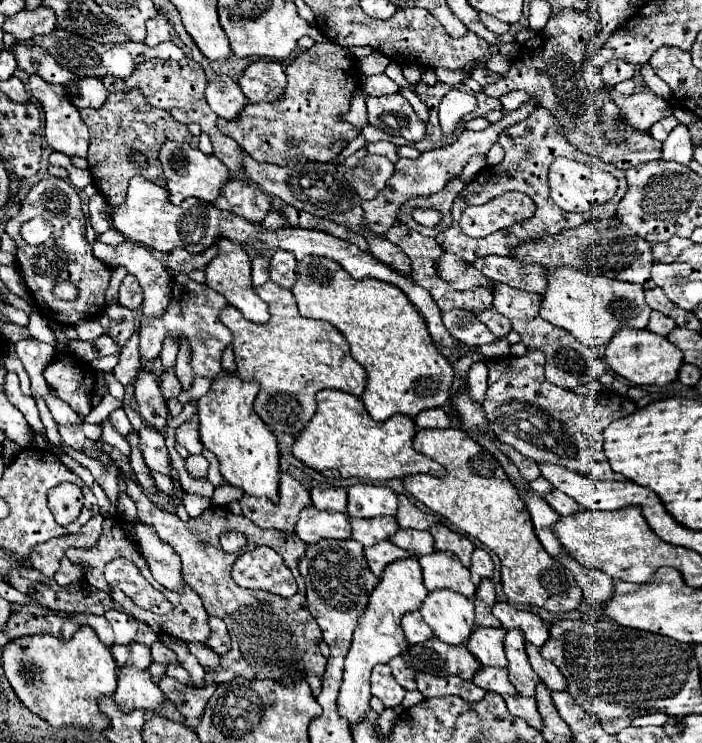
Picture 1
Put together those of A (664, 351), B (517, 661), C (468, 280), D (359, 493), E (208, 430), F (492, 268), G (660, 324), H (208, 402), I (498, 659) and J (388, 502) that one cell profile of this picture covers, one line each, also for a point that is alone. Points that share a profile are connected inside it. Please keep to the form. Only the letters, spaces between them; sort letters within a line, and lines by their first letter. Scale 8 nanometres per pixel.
A
B
C
D J
E H
F
G
I

